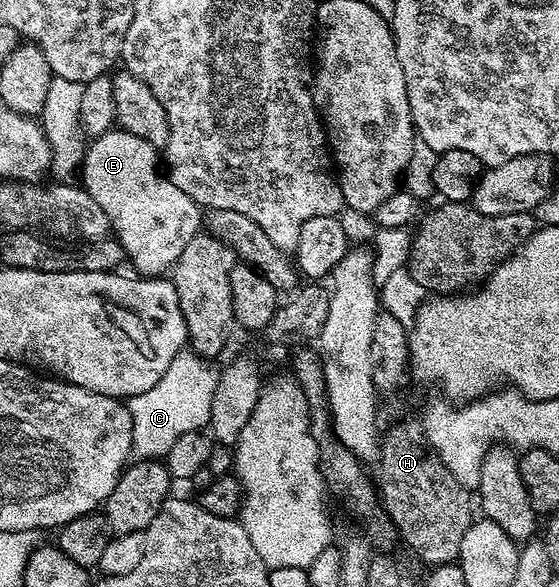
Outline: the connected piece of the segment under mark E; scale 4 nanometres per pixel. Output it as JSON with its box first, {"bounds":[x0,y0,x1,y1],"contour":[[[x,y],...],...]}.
{"bounds":[80,130,204,278],"contour":[[[111,130],[93,137],[85,145],[85,152],[80,169],[80,184],[92,198],[92,202],[100,205],[100,210],[108,214],[110,232],[113,239],[120,242],[126,252],[126,260],[134,263],[133,271],[147,278],[158,278],[165,270],[173,269],[180,258],[180,250],[192,242],[204,224],[203,209],[184,190],[172,186],[170,177],[164,174],[160,163],[159,149],[154,148],[144,138],[136,138],[136,134],[128,134],[121,130]]]}

